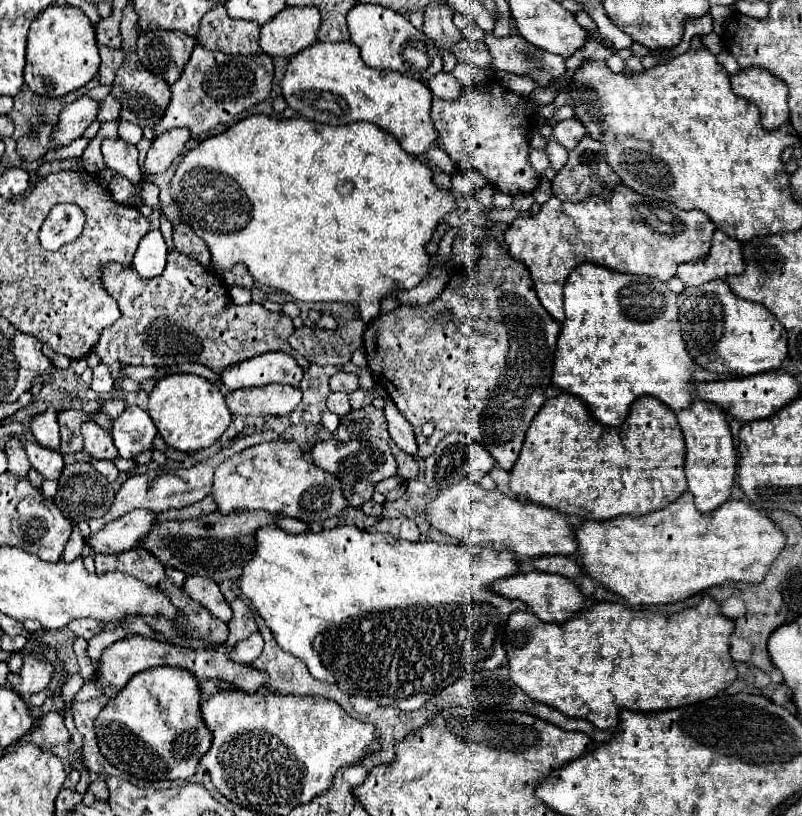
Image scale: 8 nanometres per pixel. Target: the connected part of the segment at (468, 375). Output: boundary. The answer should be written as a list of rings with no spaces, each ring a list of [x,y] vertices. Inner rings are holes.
[[[491,237],[483,241],[481,251],[479,263],[465,273],[453,273],[449,285],[429,305],[399,305],[373,319],[363,335],[363,343],[375,383],[391,395],[401,415],[413,425],[419,445],[417,455],[421,459],[429,457],[447,433],[463,431],[473,441],[481,443],[501,469],[511,471],[529,423],[545,403],[545,389],[551,387],[561,323],[557,323],[539,303],[531,275],[521,261],[513,259]],[[441,313],[451,313],[451,319],[439,321]],[[427,421],[435,425],[431,437],[421,433],[421,427]]]

